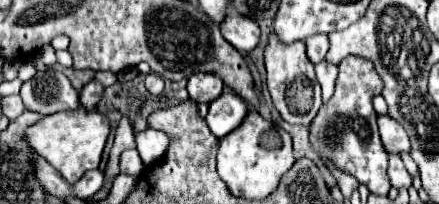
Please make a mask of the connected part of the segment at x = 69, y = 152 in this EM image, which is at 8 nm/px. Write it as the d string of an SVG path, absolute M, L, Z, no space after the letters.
M78 108L44 116L28 128L26 142L34 148L34 152L40 152L40 156L44 156L64 176L66 182L76 182L84 172L98 168L108 134L110 124L104 114L98 110L88 112L84 108Z

